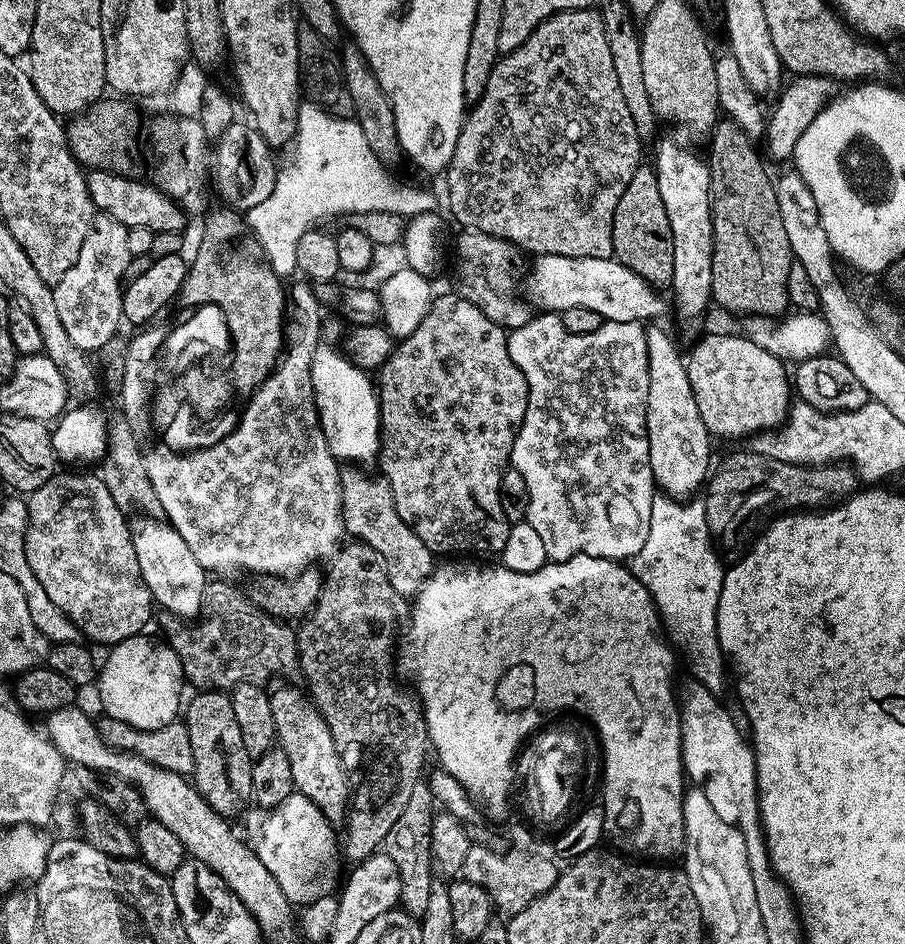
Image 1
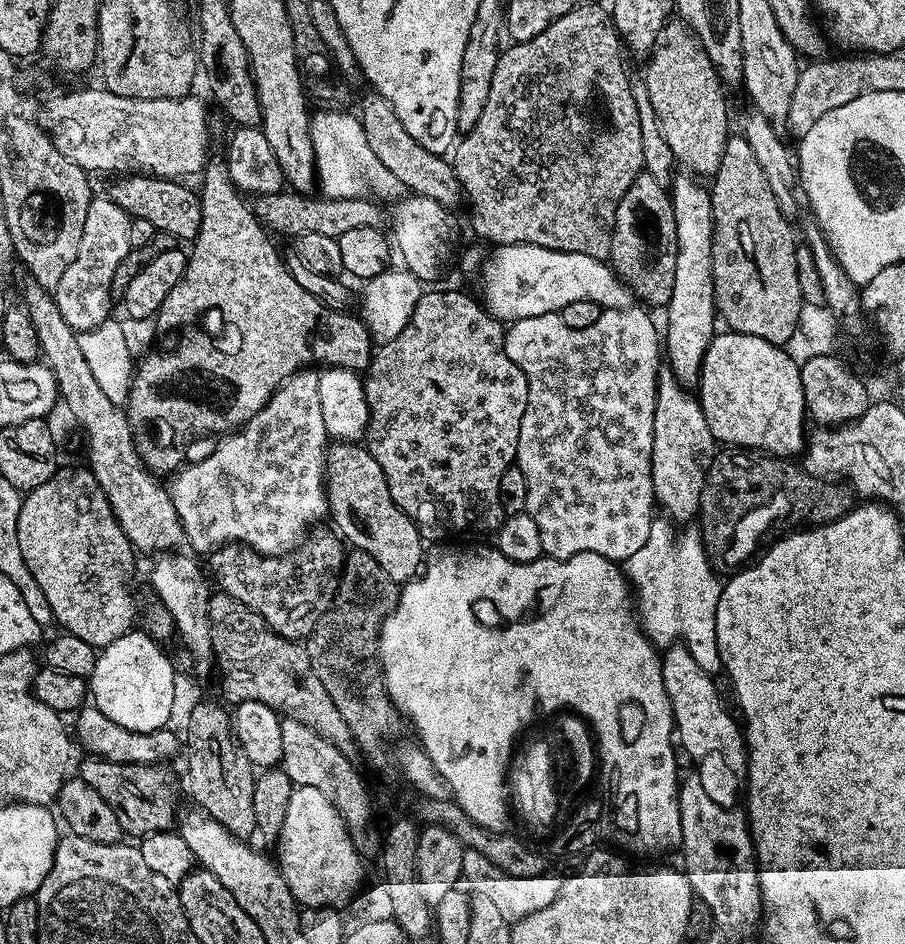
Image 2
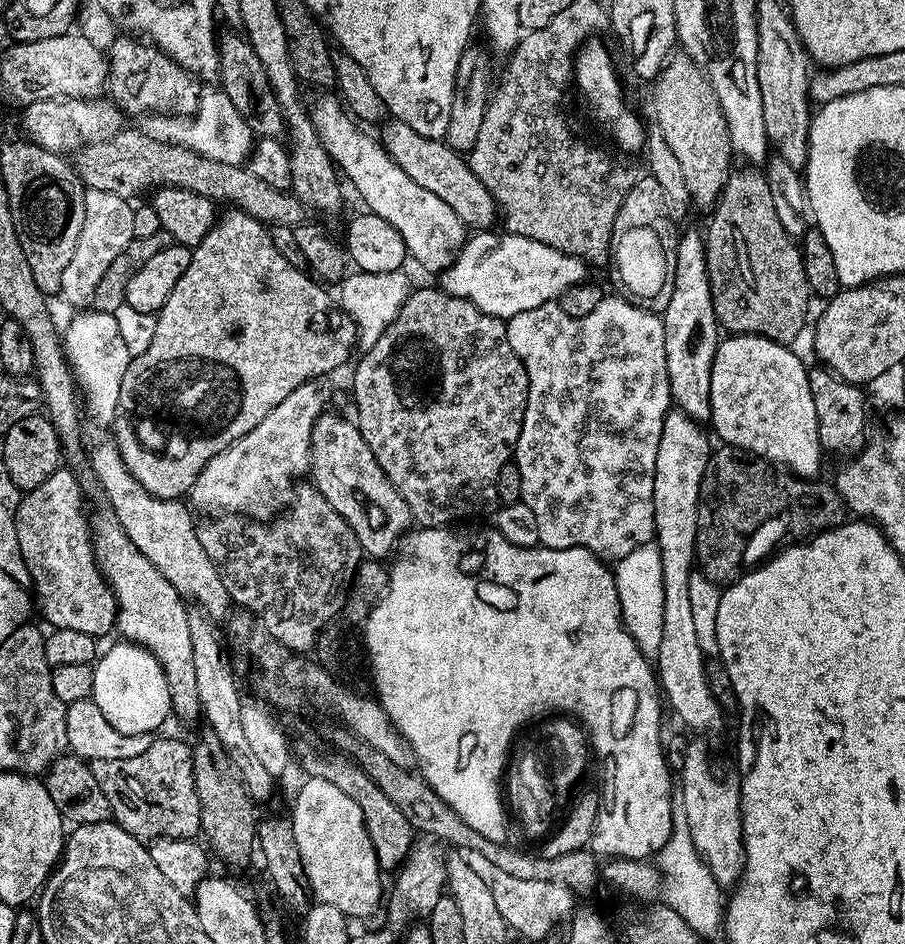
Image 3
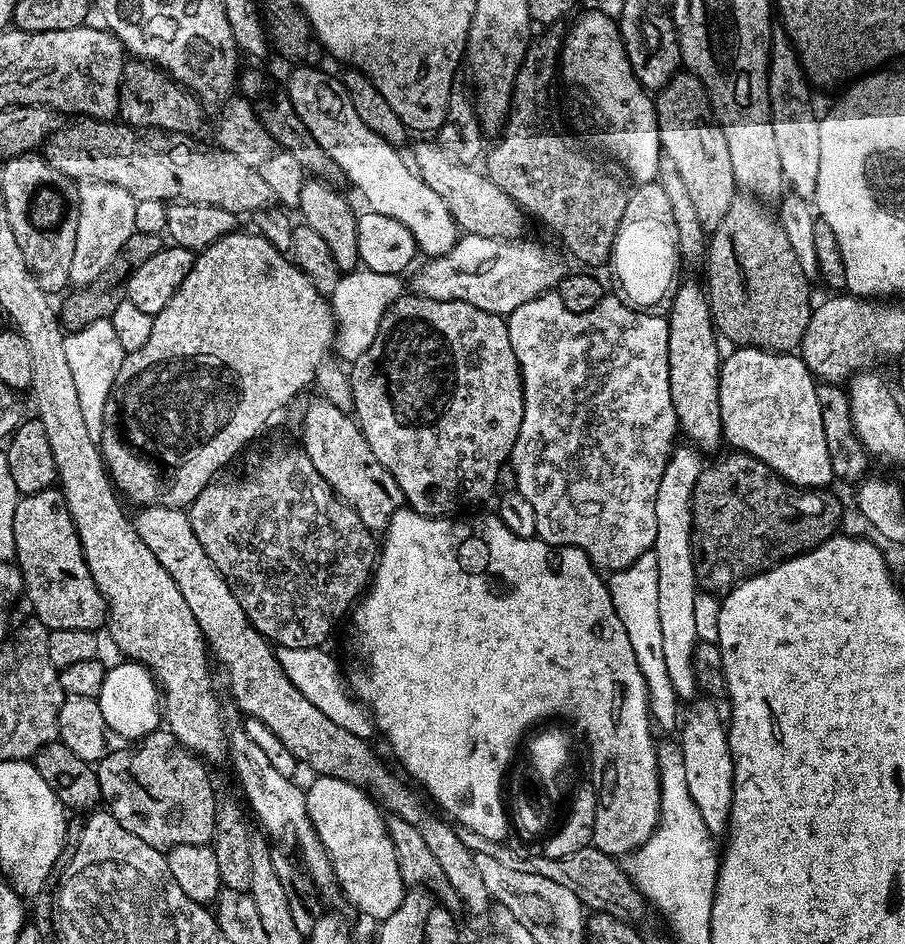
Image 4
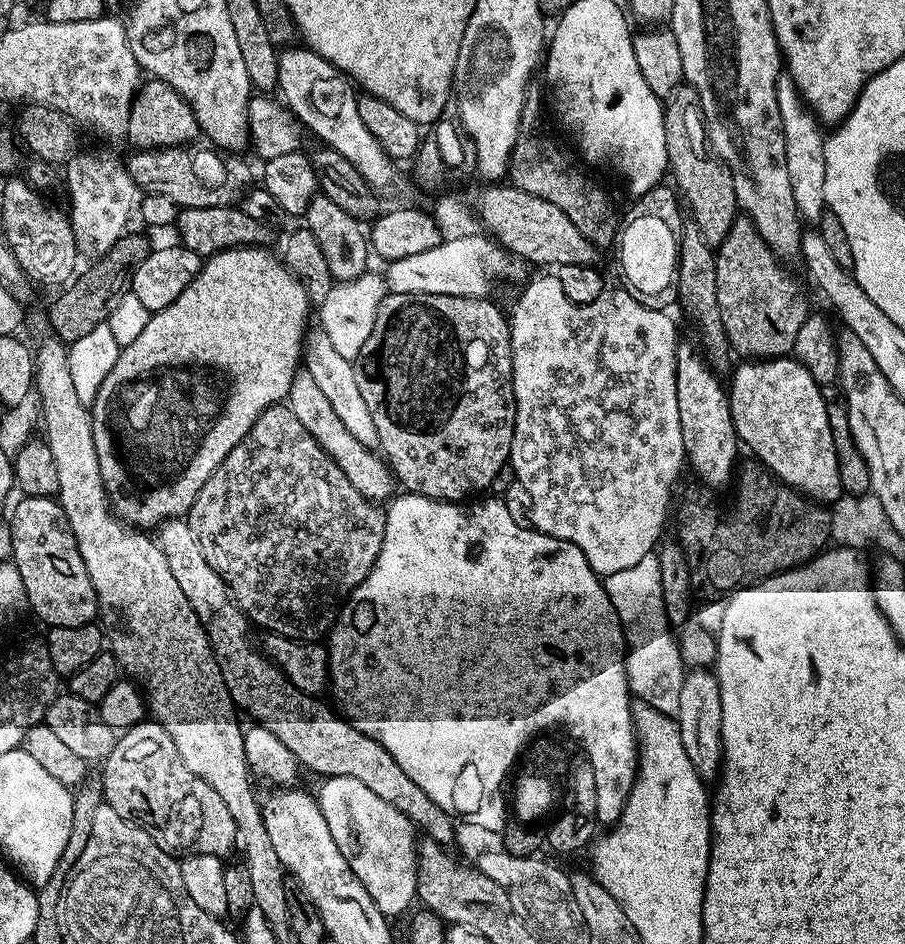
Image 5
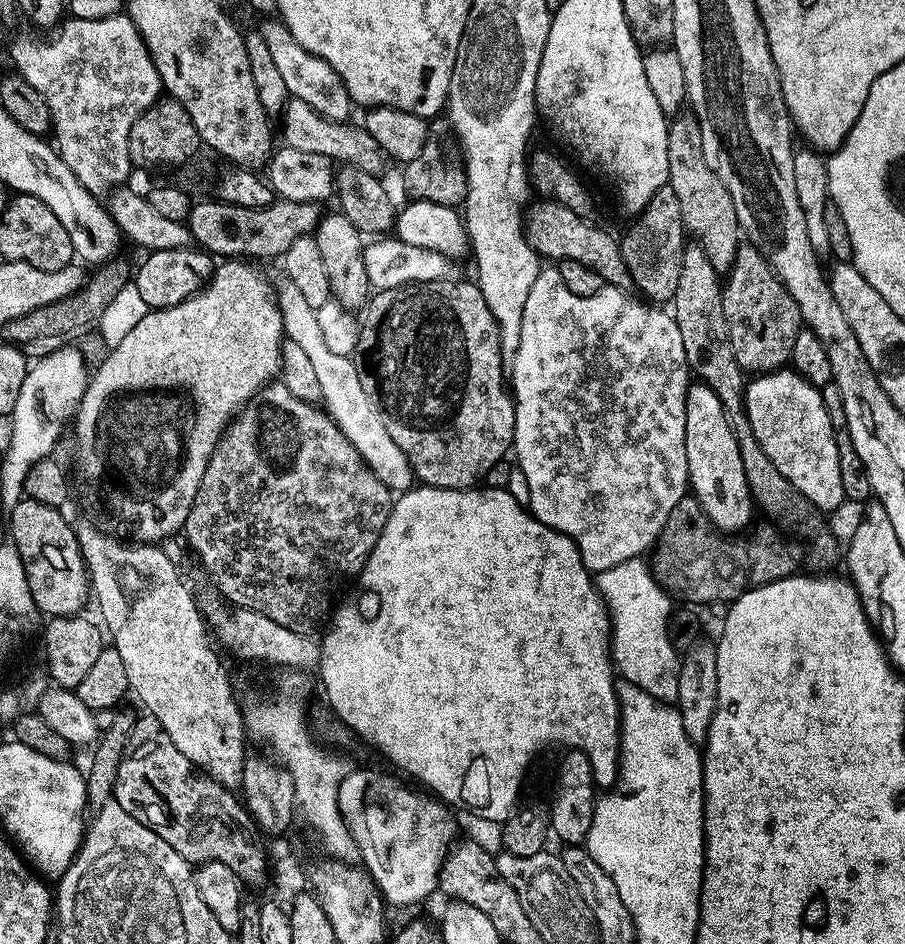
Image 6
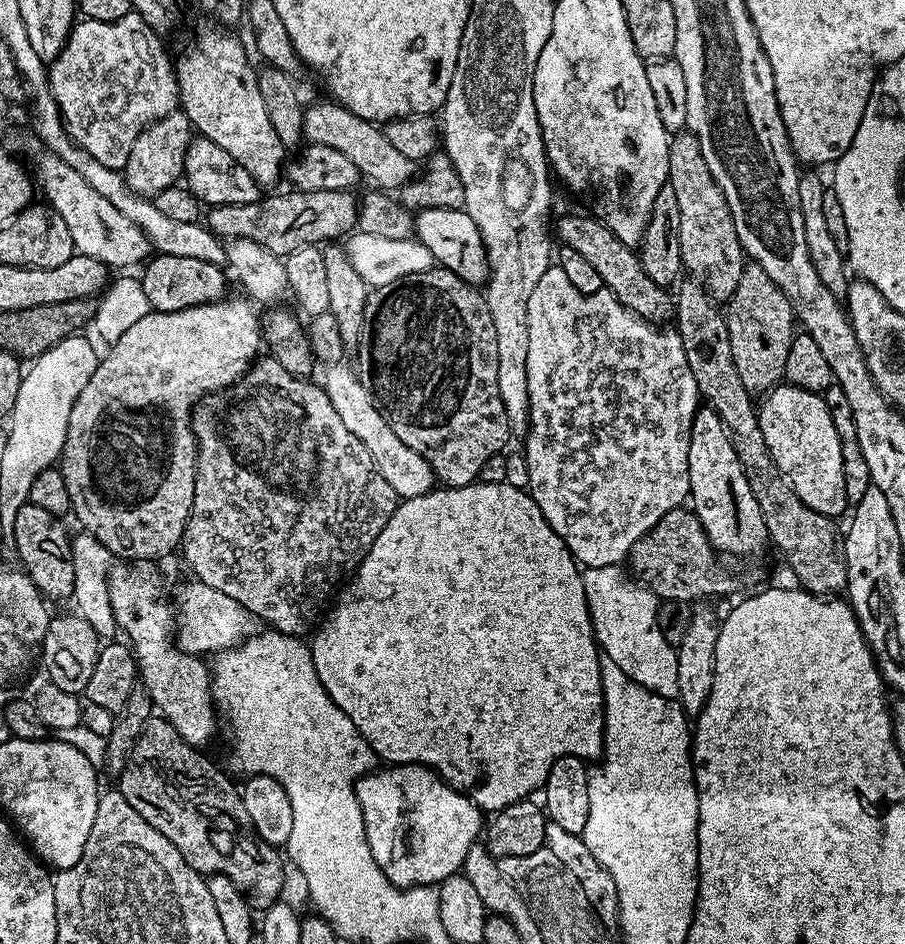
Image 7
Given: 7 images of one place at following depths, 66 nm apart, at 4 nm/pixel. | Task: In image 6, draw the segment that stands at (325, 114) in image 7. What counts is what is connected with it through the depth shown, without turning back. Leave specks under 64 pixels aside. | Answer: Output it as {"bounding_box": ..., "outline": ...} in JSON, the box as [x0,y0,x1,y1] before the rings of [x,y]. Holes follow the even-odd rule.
{"bounding_box":[282,99,386,174],"outline":[[[289,99],[288,105],[282,113],[284,119],[283,147],[294,150],[306,150],[306,154],[322,154],[333,162],[341,165],[352,164],[359,170],[380,174],[386,163],[384,149],[376,141],[375,135],[362,126],[351,128],[351,123],[337,122],[322,118],[313,108],[306,106],[306,102]]]}

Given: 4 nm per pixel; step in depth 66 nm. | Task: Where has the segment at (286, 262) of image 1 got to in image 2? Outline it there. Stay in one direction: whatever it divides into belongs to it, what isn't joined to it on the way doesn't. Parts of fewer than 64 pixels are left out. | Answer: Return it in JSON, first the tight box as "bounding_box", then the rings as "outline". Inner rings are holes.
{"bounding_box":[311,110,402,199],"outline":[[[320,110],[317,113],[317,116],[315,113],[311,117],[311,121],[319,191],[330,199],[358,199],[367,197],[369,193],[373,197],[399,197],[402,187],[398,178],[394,177],[390,170],[386,170],[382,162],[374,156],[364,137],[362,124],[344,124],[345,113],[340,110]]]}

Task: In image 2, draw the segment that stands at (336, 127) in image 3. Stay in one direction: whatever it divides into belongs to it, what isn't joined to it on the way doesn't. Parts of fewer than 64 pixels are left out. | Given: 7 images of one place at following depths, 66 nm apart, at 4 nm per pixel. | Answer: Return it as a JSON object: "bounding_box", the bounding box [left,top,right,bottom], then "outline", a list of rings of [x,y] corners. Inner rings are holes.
{"bounding_box":[390,194,456,282],"outline":[[[413,194],[407,198],[409,200],[399,201],[400,208],[390,212],[390,229],[392,228],[395,247],[396,244],[400,247],[400,252],[404,255],[402,264],[407,271],[413,272],[421,282],[436,280],[452,260],[452,251],[456,248],[456,220],[448,213],[451,211],[437,201]]]}

